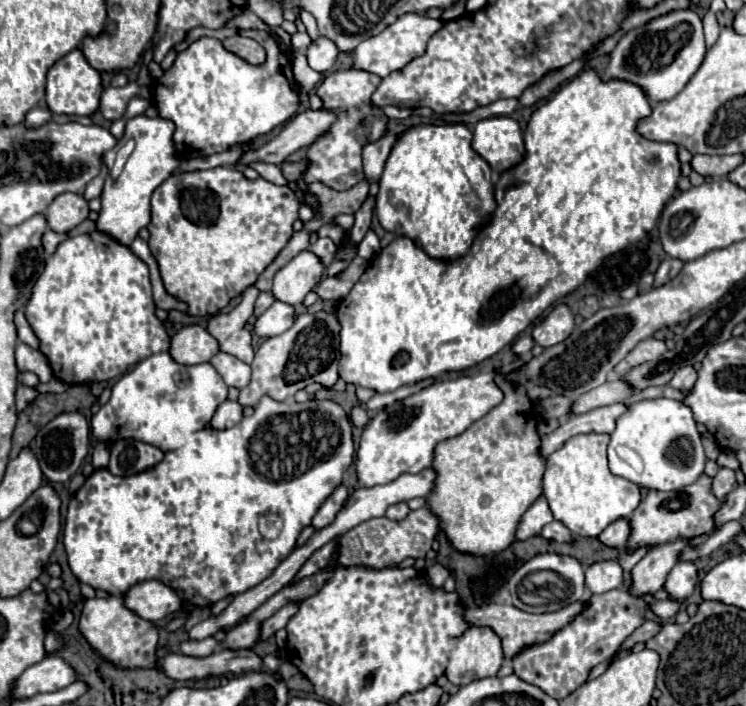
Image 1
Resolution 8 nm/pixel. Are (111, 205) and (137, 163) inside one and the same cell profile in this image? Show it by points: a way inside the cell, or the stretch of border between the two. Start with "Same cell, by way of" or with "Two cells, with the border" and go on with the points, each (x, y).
Same cell, by way of (129, 187)

